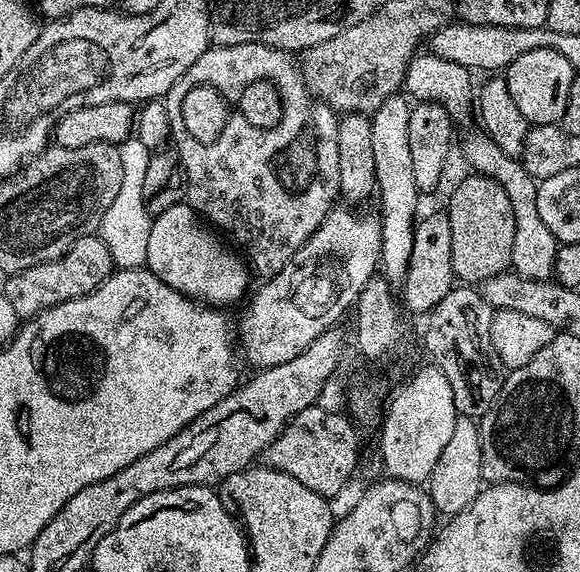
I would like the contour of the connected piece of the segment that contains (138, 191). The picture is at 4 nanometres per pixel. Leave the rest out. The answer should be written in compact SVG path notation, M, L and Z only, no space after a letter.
M137 138L122 141L118 149L120 162L124 166L124 182L120 182L120 194L116 194L116 202L112 202L104 214L100 235L119 269L141 268L148 254L148 230L152 219L144 206L144 173L148 171L152 152Z

